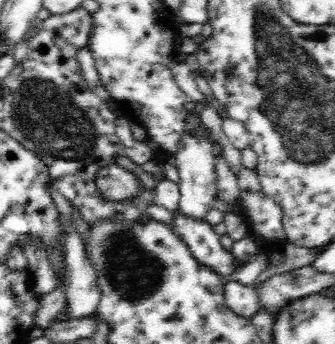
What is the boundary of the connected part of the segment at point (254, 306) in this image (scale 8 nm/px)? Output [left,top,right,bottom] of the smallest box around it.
[223,280,259,319]

